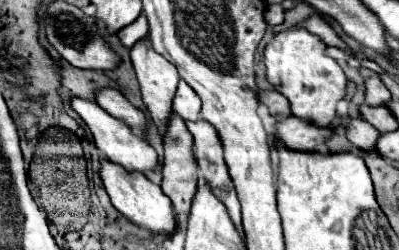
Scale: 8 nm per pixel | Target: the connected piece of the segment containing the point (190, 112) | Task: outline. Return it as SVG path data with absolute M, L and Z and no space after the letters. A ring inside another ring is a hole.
M179 82L177 94L173 98L173 110L183 118L183 120L197 120L201 112L201 100L193 92L193 88L187 82Z

